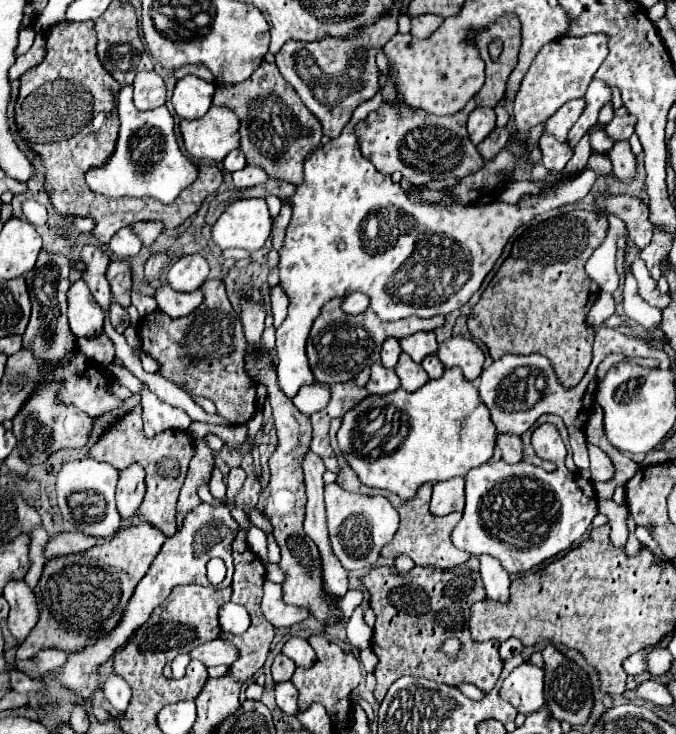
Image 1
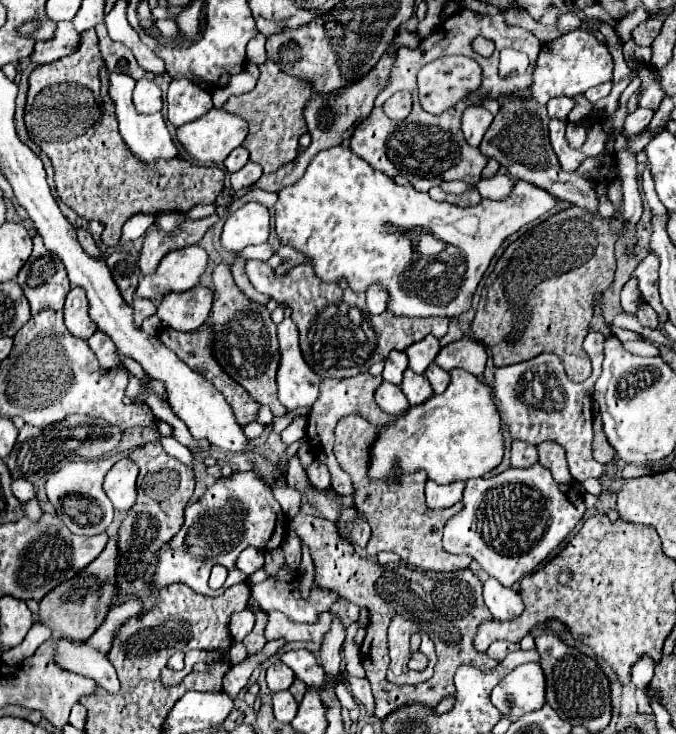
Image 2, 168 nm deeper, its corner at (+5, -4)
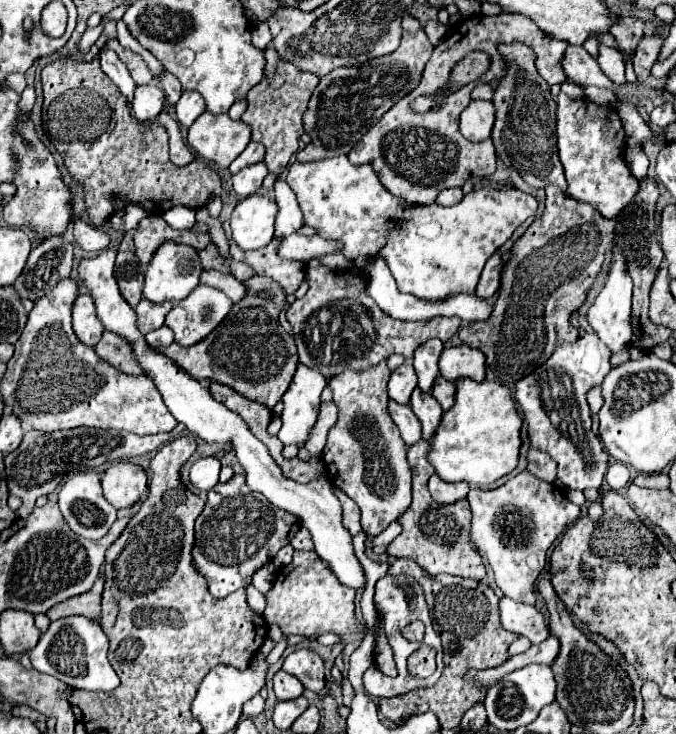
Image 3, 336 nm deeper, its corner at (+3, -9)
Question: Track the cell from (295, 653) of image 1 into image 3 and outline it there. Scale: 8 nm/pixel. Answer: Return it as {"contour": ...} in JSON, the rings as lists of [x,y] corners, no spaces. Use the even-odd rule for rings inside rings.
{"contour":[[[298,649],[290,653],[282,665],[282,669],[290,675],[294,675],[306,689],[310,691],[322,691],[326,685],[324,679],[324,663],[318,657],[318,653],[310,649]]]}

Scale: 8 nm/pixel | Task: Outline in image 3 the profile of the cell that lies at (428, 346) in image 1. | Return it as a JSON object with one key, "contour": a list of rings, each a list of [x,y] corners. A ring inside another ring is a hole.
{"contour":[[[430,339],[422,343],[414,353],[414,367],[418,375],[418,387],[422,391],[430,391],[434,385],[434,379],[438,377],[438,359],[444,345],[438,339]]]}

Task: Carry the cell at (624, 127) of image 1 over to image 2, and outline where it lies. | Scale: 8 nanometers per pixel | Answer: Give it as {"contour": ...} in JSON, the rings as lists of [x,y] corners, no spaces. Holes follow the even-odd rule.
{"contour":[[[636,108],[634,112],[630,112],[630,114],[626,116],[626,122],[624,122],[622,132],[624,132],[626,136],[634,136],[634,134],[642,132],[642,130],[650,124],[652,116],[654,116],[654,114],[648,112],[646,108]]]}

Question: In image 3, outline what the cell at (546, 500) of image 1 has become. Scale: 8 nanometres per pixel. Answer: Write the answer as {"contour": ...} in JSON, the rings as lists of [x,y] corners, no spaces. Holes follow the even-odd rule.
{"contour":[[[528,471],[518,473],[498,489],[472,489],[468,493],[468,501],[474,515],[470,537],[482,557],[490,563],[496,585],[506,597],[518,603],[534,605],[534,581],[544,571],[546,553],[554,539],[580,517],[580,507],[568,501],[560,487],[538,481]]]}

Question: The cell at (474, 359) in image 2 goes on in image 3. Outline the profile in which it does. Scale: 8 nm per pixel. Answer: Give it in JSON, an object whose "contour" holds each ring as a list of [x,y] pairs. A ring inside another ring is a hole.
{"contour":[[[468,345],[450,347],[450,349],[444,349],[440,357],[440,375],[448,381],[456,381],[462,377],[484,381],[484,373],[486,373],[484,361],[486,359],[478,349],[472,349]]]}

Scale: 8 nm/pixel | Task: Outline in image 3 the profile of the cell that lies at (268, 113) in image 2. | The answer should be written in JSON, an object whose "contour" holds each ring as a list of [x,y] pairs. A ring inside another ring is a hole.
{"contour":[[[272,45],[264,51],[264,55],[266,55],[266,77],[246,95],[248,109],[240,119],[252,127],[252,141],[258,141],[266,147],[264,161],[268,165],[268,171],[280,175],[290,165],[292,157],[298,151],[298,141],[300,135],[304,133],[302,115],[306,111],[312,91],[318,85],[318,77],[312,73],[304,73],[290,61],[282,59]]]}

